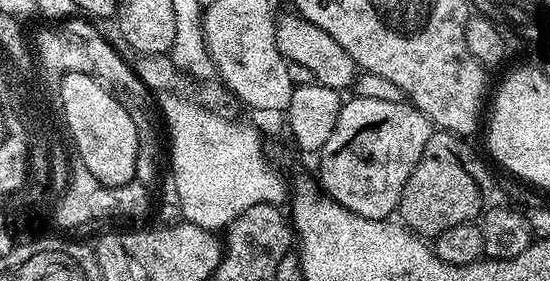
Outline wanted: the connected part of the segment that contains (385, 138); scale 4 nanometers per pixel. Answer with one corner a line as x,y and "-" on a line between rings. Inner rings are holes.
350,97
339,112
339,120
335,120
335,128
327,144
319,151
321,158
321,182
319,186
333,201
347,208
352,214
358,214
371,220
385,220
389,214
401,205
401,193
415,168
419,164
419,156
423,156
423,148
427,148
427,140
435,133
435,127
423,111
408,101
392,102
391,100
367,100

